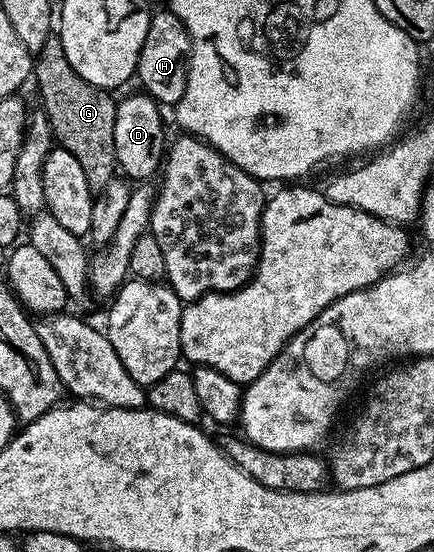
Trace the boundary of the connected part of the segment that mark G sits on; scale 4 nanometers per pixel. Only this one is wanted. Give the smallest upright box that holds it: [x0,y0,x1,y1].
[32,35,119,191]

